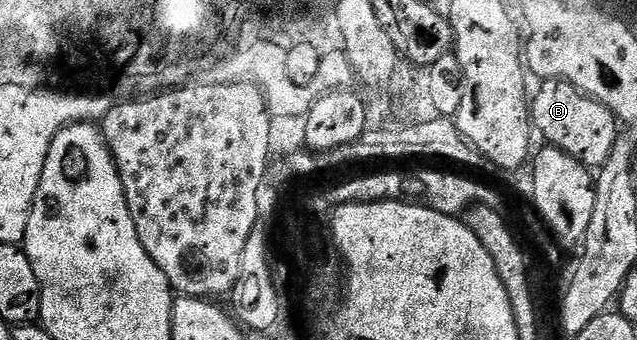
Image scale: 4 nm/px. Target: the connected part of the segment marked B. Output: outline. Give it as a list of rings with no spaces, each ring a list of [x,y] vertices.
[[[551,80],[542,81],[541,86],[531,98],[531,125],[538,135],[545,137],[548,145],[567,152],[575,160],[590,168],[600,168],[607,164],[607,156],[611,156],[611,148],[615,148],[615,140],[619,136],[619,120],[602,102],[595,100],[590,94],[584,94],[570,82]]]

